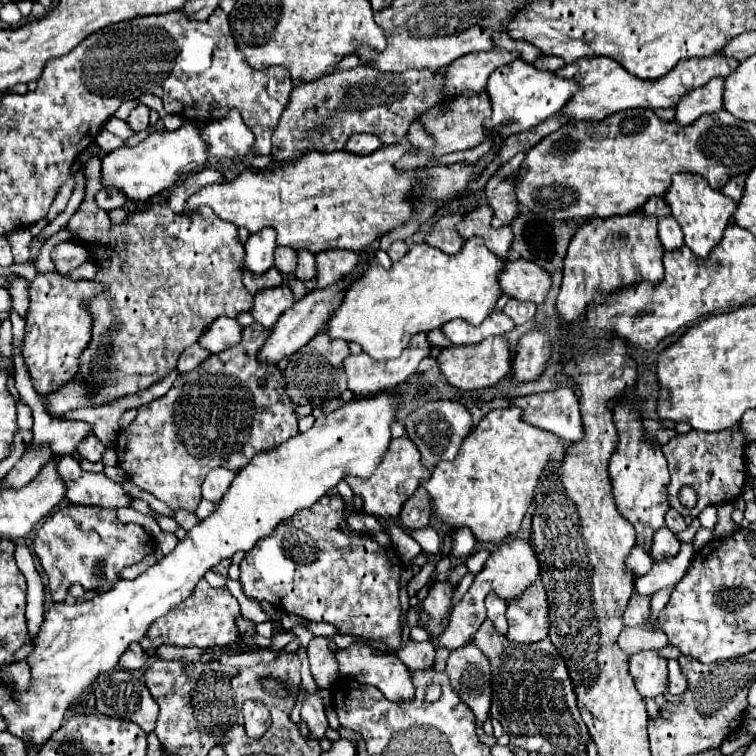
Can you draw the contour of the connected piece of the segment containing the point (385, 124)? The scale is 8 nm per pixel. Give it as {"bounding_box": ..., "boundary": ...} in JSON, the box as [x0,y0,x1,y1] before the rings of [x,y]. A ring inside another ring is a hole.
{"bounding_box":[272,67,442,163],"boundary":[[[354,67],[348,71],[334,71],[314,83],[298,83],[292,93],[288,107],[280,115],[278,127],[272,135],[272,161],[280,163],[294,155],[306,155],[310,151],[340,151],[352,133],[374,133],[384,145],[400,143],[408,131],[408,125],[434,107],[442,93],[442,75],[430,71],[408,69],[404,73],[382,73],[372,67]]]}

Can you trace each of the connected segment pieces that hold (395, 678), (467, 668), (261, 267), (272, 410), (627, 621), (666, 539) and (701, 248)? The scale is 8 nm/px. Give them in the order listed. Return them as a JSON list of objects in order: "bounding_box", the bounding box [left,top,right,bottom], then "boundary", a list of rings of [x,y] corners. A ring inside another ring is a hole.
[{"bounding_box":[334,643,414,701],"boundary":[[[354,643],[354,645],[350,645],[348,649],[336,649],[336,651],[334,651],[334,657],[336,657],[336,661],[338,661],[340,675],[358,679],[358,683],[374,685],[374,687],[378,687],[388,699],[394,699],[394,701],[398,701],[398,699],[410,701],[410,699],[414,697],[414,685],[412,685],[412,681],[410,681],[410,669],[400,661],[398,655],[372,649],[370,645],[366,647],[364,643]]]},{"bounding_box":[446,645,490,729],"boundary":[[[466,645],[450,653],[446,673],[462,701],[476,715],[476,727],[482,729],[490,717],[490,663],[474,645]]]},{"bounding_box":[244,227,276,275],"boundary":[[[268,227],[268,229],[262,229],[254,235],[250,235],[244,249],[246,249],[246,259],[244,259],[246,269],[250,269],[256,275],[268,271],[274,265],[276,231],[272,227]]]},{"bounding_box":[118,323,298,511],"boundary":[[[260,323],[242,327],[242,341],[218,355],[210,355],[200,367],[196,367],[194,381],[182,381],[182,377],[178,377],[164,397],[138,407],[136,419],[124,431],[128,451],[124,451],[124,461],[118,463],[132,483],[156,495],[170,509],[194,511],[200,503],[200,485],[212,467],[238,471],[250,463],[256,453],[272,449],[298,435],[298,419],[294,415],[296,405],[284,393],[282,371],[258,365],[256,361],[256,351],[262,347],[266,335],[268,329]],[[262,377],[266,377],[264,389],[258,383]]]},{"bounding_box":[624,593,652,627],"boundary":[[[634,593],[634,597],[630,597],[630,603],[626,605],[624,611],[624,625],[640,627],[648,619],[650,597],[652,595],[640,595],[640,593]]]},{"bounding_box":[652,527,680,561],"boundary":[[[664,527],[658,533],[654,533],[654,543],[652,543],[652,561],[658,561],[662,557],[670,557],[676,555],[680,551],[680,541],[676,539],[676,535]]]},{"bounding_box":[666,173,736,257],"boundary":[[[678,173],[672,177],[672,187],[666,193],[666,205],[672,211],[672,217],[678,221],[684,233],[684,243],[698,255],[698,257],[708,257],[710,249],[720,243],[722,233],[726,225],[730,223],[732,213],[736,211],[736,203],[726,197],[720,191],[710,189],[706,179],[692,175],[692,173]]]}]

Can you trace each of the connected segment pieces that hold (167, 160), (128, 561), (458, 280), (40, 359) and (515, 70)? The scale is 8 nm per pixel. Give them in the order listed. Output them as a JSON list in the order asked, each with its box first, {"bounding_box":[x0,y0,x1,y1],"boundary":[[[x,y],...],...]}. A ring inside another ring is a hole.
[{"bounding_box":[102,121,206,203],"boundary":[[[186,121],[180,129],[168,131],[164,135],[148,135],[136,147],[120,147],[102,157],[102,187],[118,189],[132,203],[146,201],[162,191],[174,187],[174,183],[198,171],[206,161],[206,143],[200,139],[200,129],[196,123]]]},{"bounding_box":[34,505,152,601],"boundary":[[[64,505],[54,511],[42,527],[36,531],[34,537],[34,553],[38,555],[44,571],[50,579],[50,593],[54,601],[64,601],[68,587],[72,583],[80,583],[86,591],[104,593],[120,579],[120,571],[142,561],[152,547],[148,547],[150,535],[140,525],[122,523],[116,517],[114,509],[106,507],[78,507],[78,505]],[[96,561],[104,561],[106,565],[106,581],[96,583],[94,579],[94,565]]]},{"bounding_box":[322,237,504,361],"boundary":[[[480,237],[468,239],[458,255],[446,255],[428,243],[420,243],[402,261],[392,263],[390,269],[368,261],[364,273],[346,287],[338,309],[330,315],[322,331],[332,339],[362,345],[378,361],[394,359],[408,347],[410,337],[420,331],[440,329],[458,317],[470,325],[480,325],[502,295],[496,279],[502,267],[504,261],[490,253]]]},{"bounding_box":[22,271,106,393],"boundary":[[[58,271],[38,273],[28,285],[30,309],[26,315],[22,355],[26,359],[36,393],[50,393],[78,373],[78,357],[90,345],[92,313],[88,311],[88,303],[102,291],[106,291],[106,285],[86,279],[74,281]]]},{"bounding_box":[486,59,578,137],"boundary":[[[516,59],[512,63],[496,69],[490,75],[486,91],[492,101],[492,117],[486,119],[486,133],[494,135],[494,131],[496,131],[496,133],[502,133],[508,137],[508,135],[532,129],[538,123],[542,123],[544,119],[552,117],[554,113],[560,113],[562,107],[568,103],[570,95],[574,95],[574,91],[578,91],[578,83],[558,77],[554,71],[542,71],[522,59]]]}]

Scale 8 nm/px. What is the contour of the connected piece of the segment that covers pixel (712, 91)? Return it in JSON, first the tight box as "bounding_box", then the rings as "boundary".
{"bounding_box":[674,77,724,125],"boundary":[[[716,77],[716,79],[710,79],[706,85],[694,91],[688,91],[676,105],[674,121],[682,125],[690,125],[700,115],[720,111],[722,109],[722,85],[724,85],[724,79]]]}

